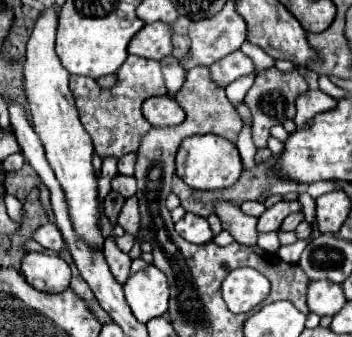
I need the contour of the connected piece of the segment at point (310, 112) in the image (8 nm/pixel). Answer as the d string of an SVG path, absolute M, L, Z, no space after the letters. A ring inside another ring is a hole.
M320 89L316 91L306 91L304 95L296 97L296 117L294 117L294 123L296 127L306 127L308 121L318 115L318 113L324 113L324 111L332 111L336 107L336 99L322 93Z

